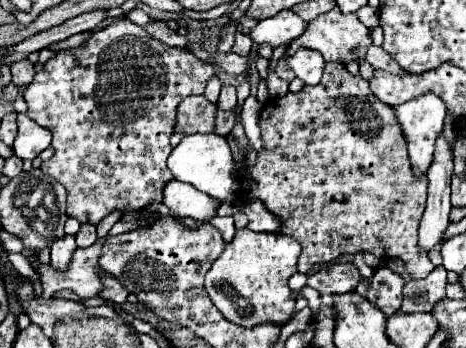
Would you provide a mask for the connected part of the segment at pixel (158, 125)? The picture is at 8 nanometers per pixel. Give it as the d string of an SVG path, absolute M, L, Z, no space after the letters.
M121 18L121 20L115 20L113 24L105 26L103 30L97 30L97 32L91 32L91 36L77 48L73 50L59 50L55 52L55 56L51 60L47 60L43 64L43 70L35 74L35 80L27 86L23 98L27 100L27 106L29 106L29 112L27 116L31 120L35 120L37 124L45 126L51 130L53 134L53 142L51 146L55 148L55 154L53 158L49 158L47 162L41 164L41 172L43 174L49 174L53 176L57 182L61 182L65 188L67 188L67 214L77 218L81 224L83 222L91 222L91 224L99 224L111 210L141 210L145 208L147 204L151 202L161 202L161 188L167 180L171 180L171 172L167 170L167 156L171 154L171 146L169 146L169 136L173 134L173 126L175 126L175 108L179 104L181 98L185 96L191 96L191 94L203 94L205 90L205 84L207 80L215 74L215 66L211 64L205 64L201 62L199 58L195 58L191 52L183 50L183 48L175 48L175 46L167 46L163 42L157 42L153 40L151 36L147 36L143 32L141 26L133 24L131 20L127 18Z

